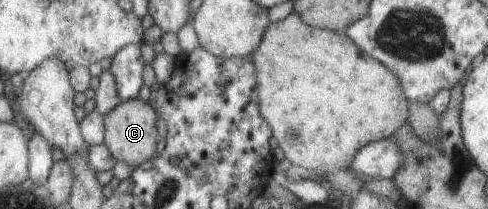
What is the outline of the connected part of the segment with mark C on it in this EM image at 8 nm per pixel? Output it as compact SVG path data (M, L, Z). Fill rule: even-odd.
M133 98L121 102L104 115L106 125L106 146L117 161L122 161L130 166L139 167L153 159L155 142L157 142L157 130L155 130L156 112L150 101Z

